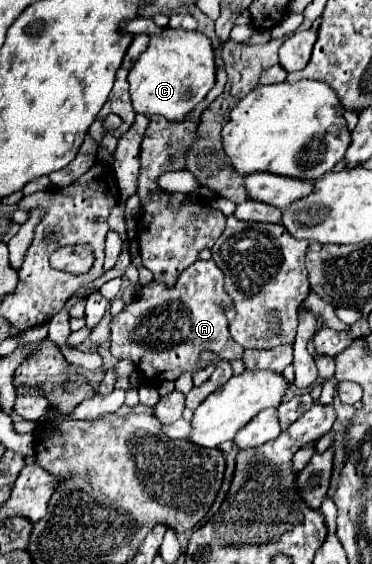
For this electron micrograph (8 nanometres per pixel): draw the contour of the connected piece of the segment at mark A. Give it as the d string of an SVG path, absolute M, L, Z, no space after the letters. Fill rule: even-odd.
M214 260L208 262L194 262L188 266L176 280L174 286L164 286L162 282L150 282L142 286L142 290L134 296L134 300L116 316L112 316L110 322L110 352L116 358L128 358L136 364L138 372L142 374L144 382L158 384L162 380L176 382L182 372L190 372L194 378L202 372L198 368L200 354L202 352L214 352L218 358L232 362L242 358L244 348L238 346L228 332L228 320L224 316L224 306L230 306L230 298L224 290L224 274L214 264Z

